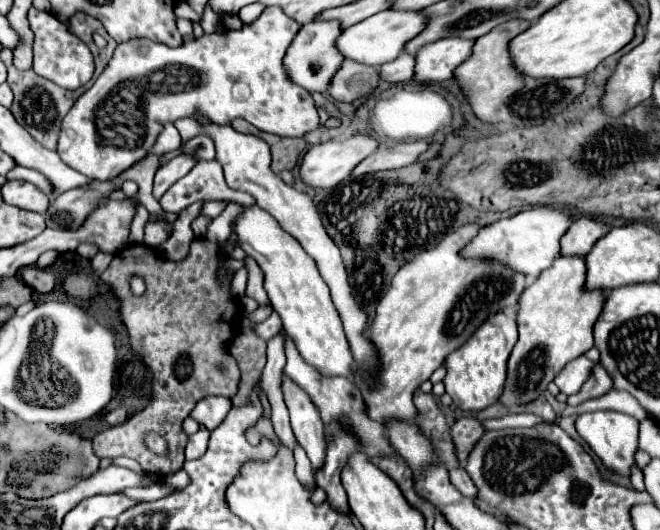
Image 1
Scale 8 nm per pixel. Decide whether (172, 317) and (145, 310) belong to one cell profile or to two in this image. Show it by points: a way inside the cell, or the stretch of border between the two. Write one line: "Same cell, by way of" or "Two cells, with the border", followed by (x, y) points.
Same cell, by way of (155, 324)

